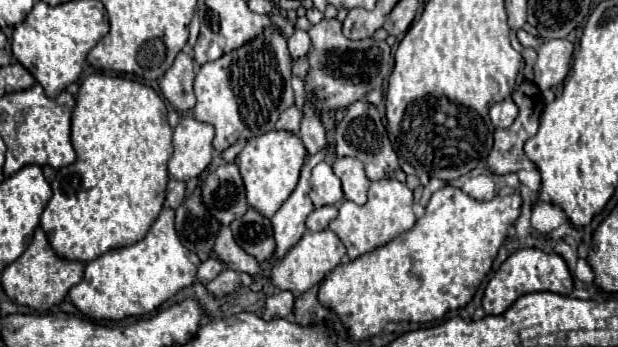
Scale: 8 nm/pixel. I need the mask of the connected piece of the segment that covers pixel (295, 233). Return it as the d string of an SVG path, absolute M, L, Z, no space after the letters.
M324 150L316 154L308 154L306 162L300 172L298 186L290 194L290 198L280 206L280 210L272 216L272 226L274 226L274 238L276 238L276 256L284 256L306 232L306 218L314 210L314 204L308 196L308 180L312 168L324 160Z

